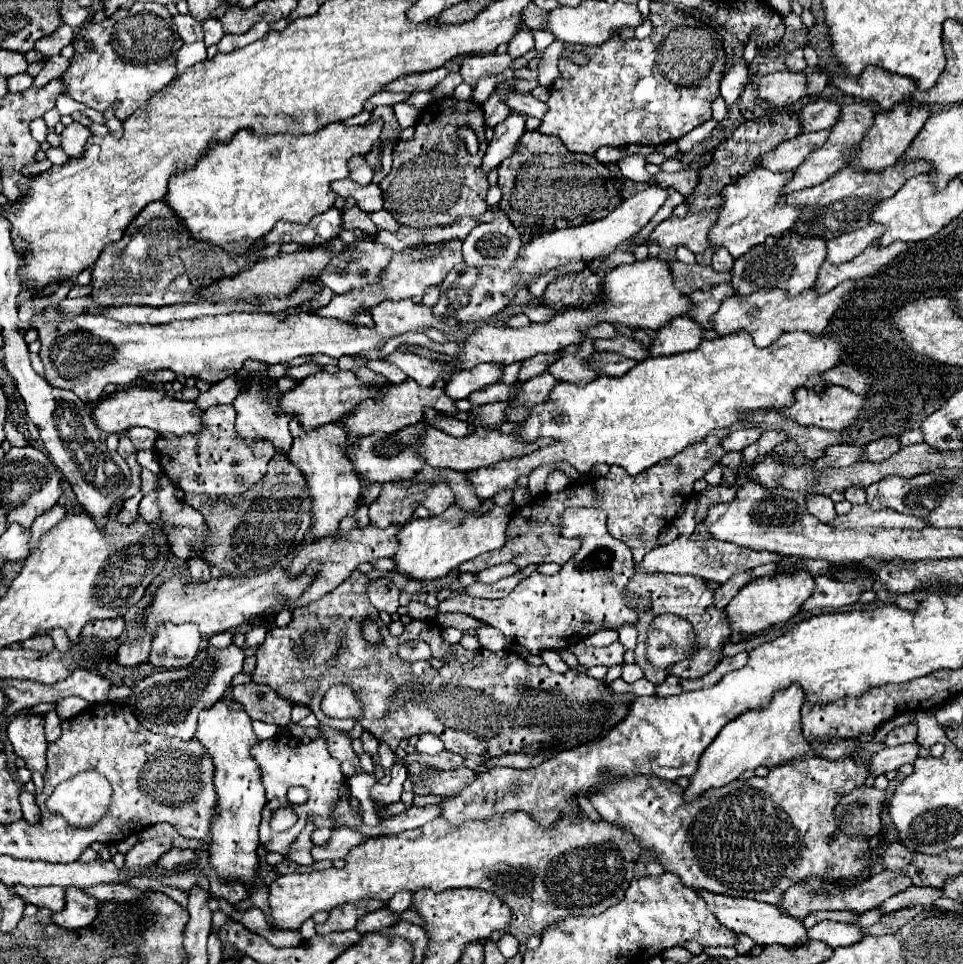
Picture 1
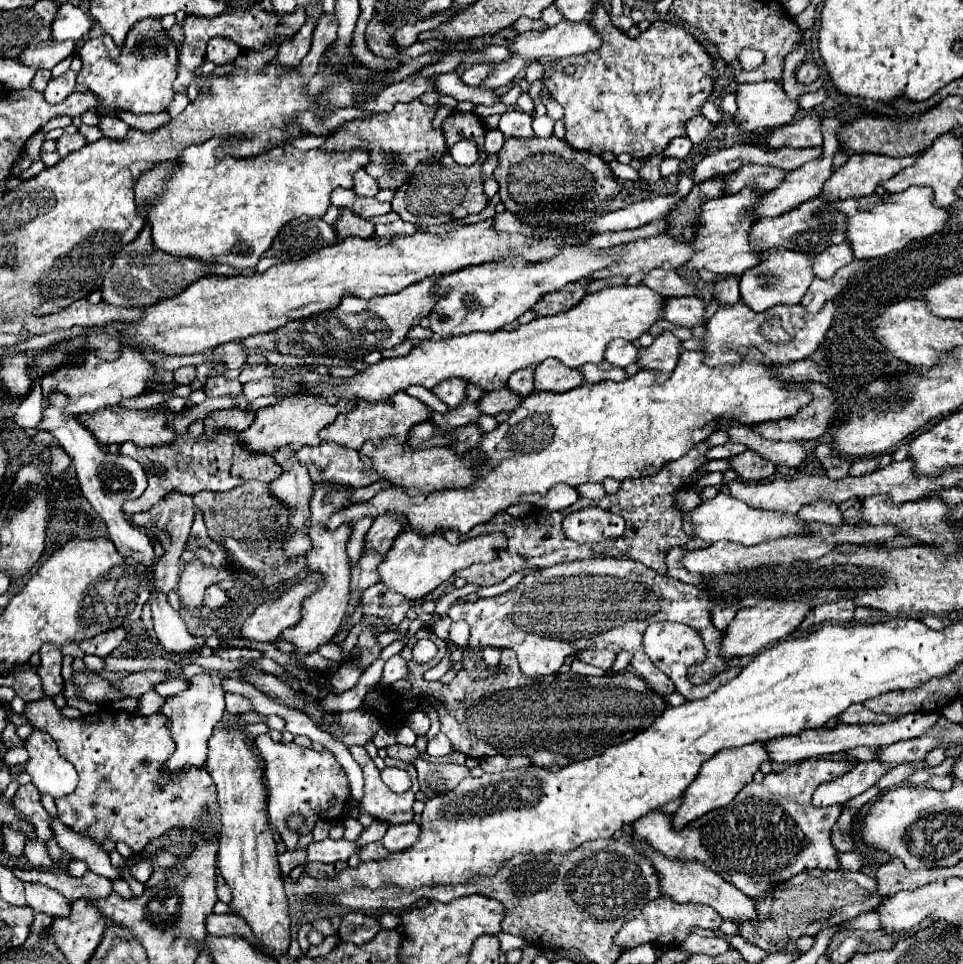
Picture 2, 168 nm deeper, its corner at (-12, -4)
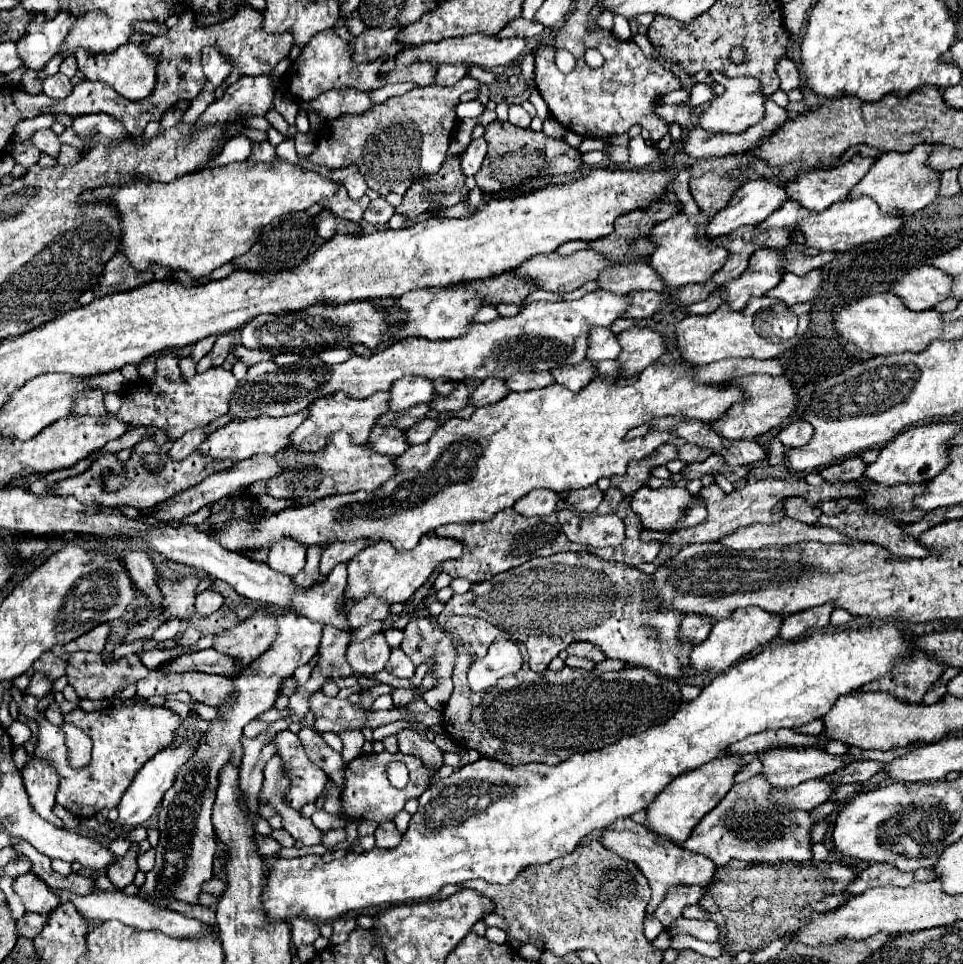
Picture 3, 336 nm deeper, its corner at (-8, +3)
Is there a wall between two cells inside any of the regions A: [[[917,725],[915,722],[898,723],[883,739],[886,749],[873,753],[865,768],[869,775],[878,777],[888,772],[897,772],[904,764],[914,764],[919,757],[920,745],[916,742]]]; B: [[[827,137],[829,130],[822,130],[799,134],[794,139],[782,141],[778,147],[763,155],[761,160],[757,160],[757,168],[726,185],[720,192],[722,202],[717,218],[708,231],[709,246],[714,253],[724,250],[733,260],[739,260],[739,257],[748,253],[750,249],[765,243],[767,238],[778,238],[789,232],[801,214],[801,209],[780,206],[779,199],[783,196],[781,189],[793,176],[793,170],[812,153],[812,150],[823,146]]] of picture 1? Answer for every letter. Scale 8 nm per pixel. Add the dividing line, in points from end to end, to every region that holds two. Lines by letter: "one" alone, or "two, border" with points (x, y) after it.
A: two, border (915, 742), (906, 742), (887, 747)
B: two, border (757, 168), (763, 167), (774, 172), (792, 170)

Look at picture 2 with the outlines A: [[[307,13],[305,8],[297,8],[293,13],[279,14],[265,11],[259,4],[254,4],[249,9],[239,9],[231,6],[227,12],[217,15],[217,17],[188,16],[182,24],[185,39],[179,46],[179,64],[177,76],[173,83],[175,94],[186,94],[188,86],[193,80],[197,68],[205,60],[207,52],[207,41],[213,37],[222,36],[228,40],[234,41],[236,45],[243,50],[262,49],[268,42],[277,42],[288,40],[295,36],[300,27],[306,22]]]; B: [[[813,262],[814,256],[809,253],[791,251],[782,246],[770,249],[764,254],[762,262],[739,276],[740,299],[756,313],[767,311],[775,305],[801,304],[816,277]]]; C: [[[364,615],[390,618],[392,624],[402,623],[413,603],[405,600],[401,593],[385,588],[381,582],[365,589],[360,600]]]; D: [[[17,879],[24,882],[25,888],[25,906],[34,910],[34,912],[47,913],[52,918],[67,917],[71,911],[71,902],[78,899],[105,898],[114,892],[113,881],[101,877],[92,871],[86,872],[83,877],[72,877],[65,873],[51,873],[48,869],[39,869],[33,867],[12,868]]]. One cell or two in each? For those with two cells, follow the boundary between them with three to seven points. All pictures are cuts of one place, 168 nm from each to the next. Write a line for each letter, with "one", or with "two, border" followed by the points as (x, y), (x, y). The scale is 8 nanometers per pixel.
A: one
B: one
C: one
D: two, border (24, 882), (41, 882), (51, 888), (55, 888), (71, 901)

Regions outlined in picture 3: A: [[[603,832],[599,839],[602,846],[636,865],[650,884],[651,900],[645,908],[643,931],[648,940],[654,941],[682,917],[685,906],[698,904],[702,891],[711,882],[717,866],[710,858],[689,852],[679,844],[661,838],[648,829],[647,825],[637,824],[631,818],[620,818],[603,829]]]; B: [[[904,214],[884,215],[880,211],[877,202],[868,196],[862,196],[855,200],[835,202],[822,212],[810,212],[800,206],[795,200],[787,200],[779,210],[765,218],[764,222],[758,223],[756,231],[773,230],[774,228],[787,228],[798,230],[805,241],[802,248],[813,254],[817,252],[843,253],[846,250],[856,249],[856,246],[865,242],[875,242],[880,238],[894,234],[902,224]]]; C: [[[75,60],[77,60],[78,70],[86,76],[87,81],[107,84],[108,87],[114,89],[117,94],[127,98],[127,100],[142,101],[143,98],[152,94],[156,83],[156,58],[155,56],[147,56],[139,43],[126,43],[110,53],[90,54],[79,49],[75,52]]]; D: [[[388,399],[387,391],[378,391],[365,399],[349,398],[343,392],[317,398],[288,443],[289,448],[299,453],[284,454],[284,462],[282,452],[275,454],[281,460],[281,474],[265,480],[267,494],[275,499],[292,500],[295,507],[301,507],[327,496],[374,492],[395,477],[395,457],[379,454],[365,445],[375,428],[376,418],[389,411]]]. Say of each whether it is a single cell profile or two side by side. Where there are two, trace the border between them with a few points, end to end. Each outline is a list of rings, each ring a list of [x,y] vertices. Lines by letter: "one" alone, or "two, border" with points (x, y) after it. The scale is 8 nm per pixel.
A: two, border (703, 888), (694, 884), (679, 884), (667, 891), (654, 911), (654, 916), (666, 927)
B: one
C: one
D: two, border (364, 445), (353, 442), (344, 431), (339, 430), (335, 431), (318, 450), (299, 452)

